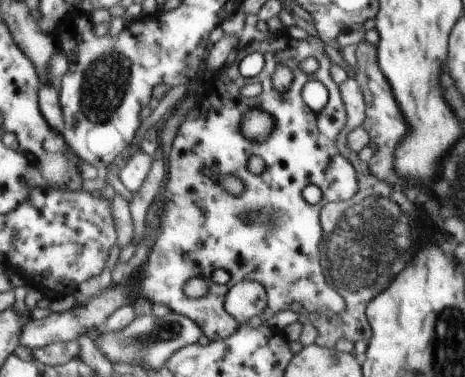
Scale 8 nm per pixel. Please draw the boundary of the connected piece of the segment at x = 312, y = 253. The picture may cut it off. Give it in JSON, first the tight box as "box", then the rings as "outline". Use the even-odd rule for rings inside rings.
{"box":[21,31,360,350],"outline":[[[286,31],[277,32],[275,38],[266,39],[264,41],[254,41],[249,43],[242,49],[237,50],[235,60],[230,64],[230,66],[223,67],[214,75],[209,75],[206,78],[206,88],[204,90],[205,93],[202,94],[204,97],[203,100],[199,102],[199,104],[195,105],[184,118],[178,133],[176,134],[175,140],[172,144],[172,151],[167,159],[167,168],[168,168],[168,181],[166,182],[166,187],[164,189],[164,205],[162,208],[164,211],[162,212],[162,221],[160,222],[160,229],[158,230],[158,235],[156,236],[156,241],[152,246],[148,263],[144,264],[144,270],[141,269],[140,273],[137,277],[129,277],[125,279],[122,284],[112,284],[108,287],[101,289],[100,293],[97,293],[95,296],[92,296],[86,303],[82,305],[76,305],[71,309],[66,311],[61,311],[60,313],[51,313],[43,319],[33,319],[30,320],[28,325],[24,328],[21,344],[32,348],[33,350],[38,348],[43,348],[49,346],[53,343],[67,342],[67,341],[76,341],[77,338],[81,338],[81,336],[91,333],[93,331],[99,331],[103,328],[107,319],[114,313],[117,312],[121,307],[125,305],[131,305],[136,301],[147,301],[148,303],[154,304],[162,304],[167,305],[169,309],[172,310],[173,313],[177,313],[180,315],[185,315],[186,317],[194,320],[199,326],[205,336],[207,336],[211,341],[218,341],[221,339],[229,338],[232,334],[235,334],[240,328],[240,322],[227,312],[226,309],[226,298],[228,292],[235,286],[237,283],[243,282],[244,280],[248,281],[257,281],[261,283],[267,291],[268,294],[268,305],[267,308],[256,317],[248,320],[248,323],[254,327],[260,327],[263,325],[265,320],[269,320],[271,316],[275,316],[275,314],[279,314],[281,310],[291,310],[298,314],[307,314],[311,316],[312,314],[319,313],[321,316],[326,316],[333,319],[333,314],[336,317],[340,317],[346,310],[347,306],[345,306],[345,300],[343,300],[343,296],[339,292],[337,292],[336,288],[331,288],[329,284],[327,284],[327,278],[325,278],[325,274],[323,274],[323,266],[319,263],[319,254],[321,254],[321,242],[324,240],[324,225],[322,224],[322,210],[323,207],[327,206],[329,203],[337,203],[338,201],[346,201],[350,198],[353,198],[353,195],[357,194],[357,191],[360,190],[358,174],[356,168],[353,166],[353,163],[341,154],[341,151],[338,147],[338,140],[342,130],[346,127],[348,123],[348,112],[346,111],[346,106],[344,103],[344,97],[342,96],[342,92],[340,89],[340,84],[336,84],[335,80],[331,78],[331,58],[327,55],[327,48],[325,48],[325,41],[317,36],[317,35],[308,35],[303,39],[292,39],[290,35],[287,34]],[[253,53],[261,53],[265,57],[266,63],[264,69],[261,71],[261,75],[256,78],[250,78],[243,76],[240,71],[240,62],[248,55]],[[309,57],[315,57],[320,62],[319,70],[314,75],[308,75],[302,68],[301,63]],[[279,65],[288,66],[294,72],[294,81],[292,85],[285,91],[279,92],[277,87],[274,85],[274,74],[277,72]],[[311,81],[321,81],[327,88],[330,90],[330,99],[327,103],[327,106],[321,110],[321,112],[315,112],[303,98],[302,92],[305,88],[305,85]],[[249,83],[261,83],[263,86],[262,92],[259,93],[256,97],[247,97],[240,95],[241,88],[245,86],[245,84]],[[261,107],[263,110],[269,111],[276,120],[276,129],[275,132],[271,135],[271,138],[264,143],[257,143],[256,141],[249,140],[248,137],[244,135],[242,132],[242,124],[244,122],[244,116],[248,114],[252,108]],[[251,156],[263,156],[263,160],[265,162],[265,169],[260,175],[255,176],[249,168],[247,168],[247,164],[249,164],[249,158]],[[227,175],[235,175],[238,176],[245,183],[245,192],[241,194],[241,196],[235,196],[231,194],[225,187],[224,184],[220,182],[221,177],[226,177]],[[309,184],[314,184],[318,186],[322,190],[321,200],[316,204],[309,204],[305,198],[303,198],[303,190],[309,186]],[[217,268],[223,268],[223,270],[229,270],[231,272],[231,280],[224,284],[217,284],[217,282],[213,282],[211,278],[213,278],[213,272],[217,270]],[[201,277],[205,278],[205,280],[209,283],[209,290],[205,296],[201,298],[191,298],[185,292],[185,285],[189,279]]]}

